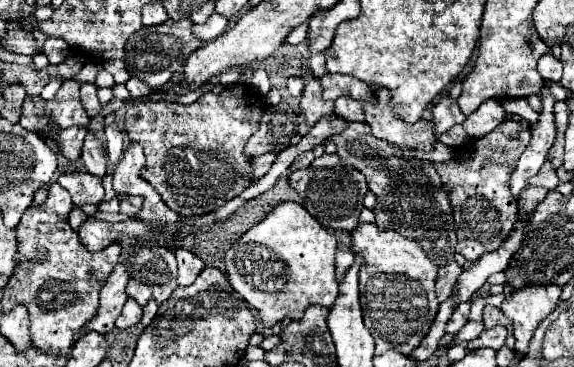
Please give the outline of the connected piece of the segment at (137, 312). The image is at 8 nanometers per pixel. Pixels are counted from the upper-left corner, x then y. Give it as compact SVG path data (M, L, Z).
M128 299L122 313L120 313L120 317L116 319L116 327L128 329L128 327L136 325L140 319L142 319L142 307L134 299Z

